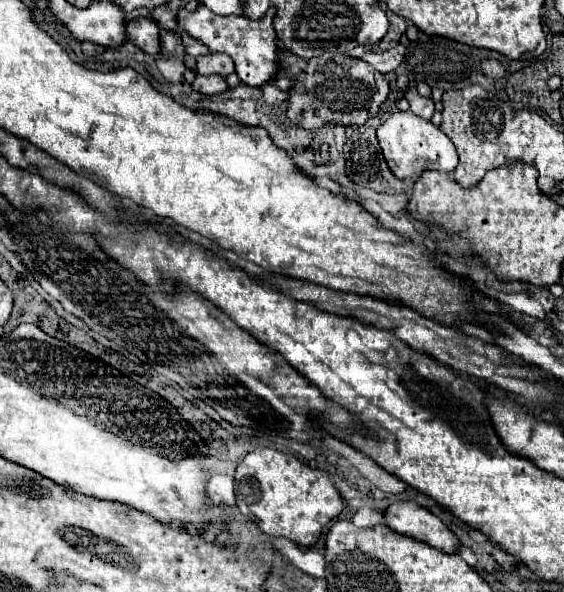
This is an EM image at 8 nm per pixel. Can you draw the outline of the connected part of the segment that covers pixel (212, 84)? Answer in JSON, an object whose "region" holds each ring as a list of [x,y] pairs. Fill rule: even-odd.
{"region":[[[197,74],[197,78],[195,78],[195,82],[191,84],[191,88],[193,88],[195,92],[213,96],[213,94],[225,92],[225,90],[227,90],[227,84],[225,84],[225,80],[217,78],[217,76],[199,76],[199,74]]]}

